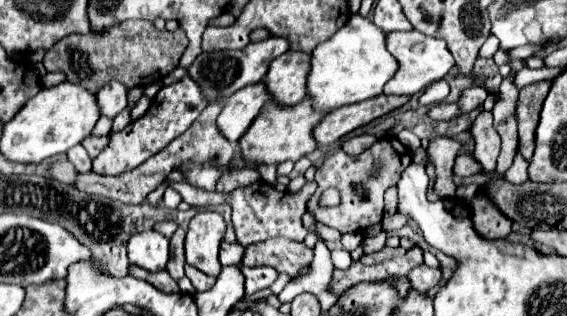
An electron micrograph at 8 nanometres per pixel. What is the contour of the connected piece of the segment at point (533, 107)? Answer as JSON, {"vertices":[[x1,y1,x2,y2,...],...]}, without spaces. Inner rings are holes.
{"vertices":[[537,82,519,92,517,122,519,122,519,152,525,160,531,160,535,148,535,128,543,100,551,88,551,82]]}

